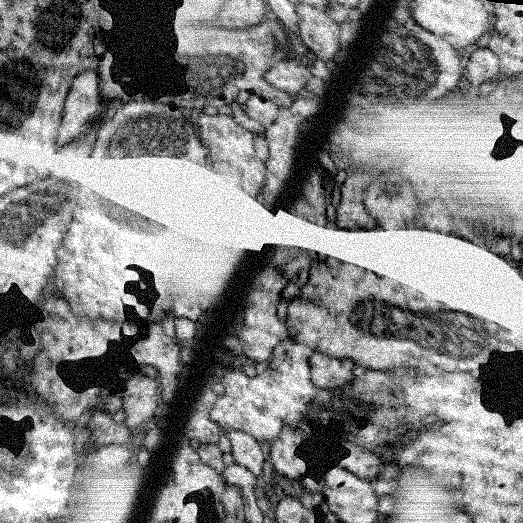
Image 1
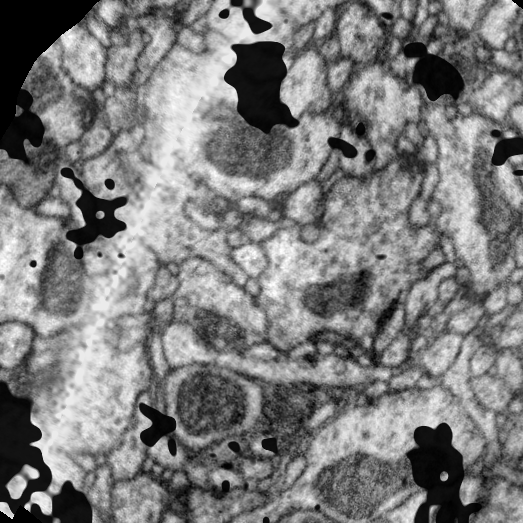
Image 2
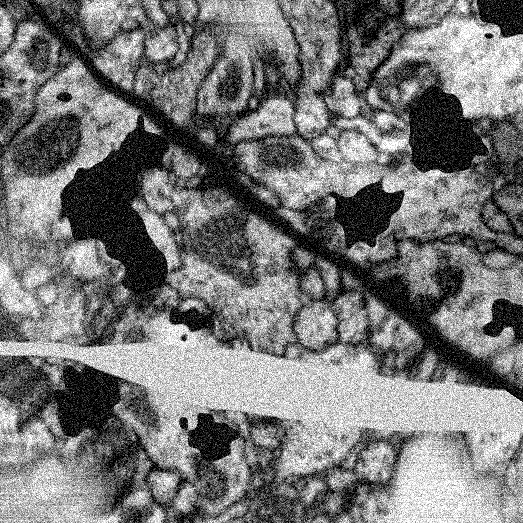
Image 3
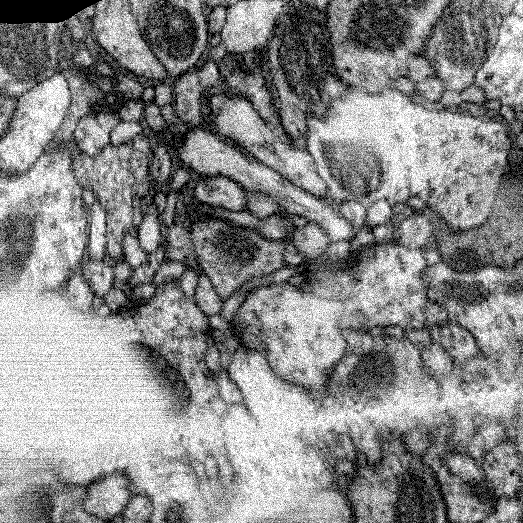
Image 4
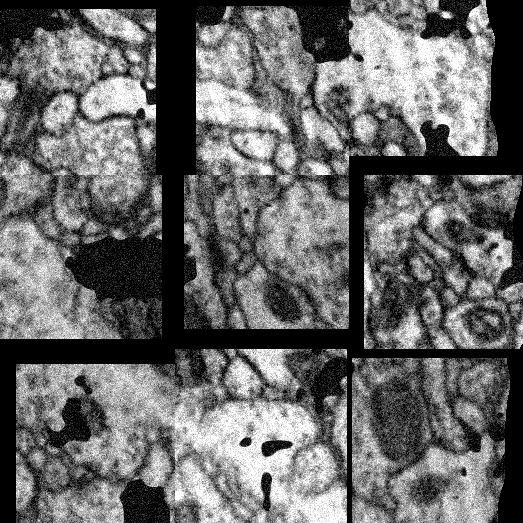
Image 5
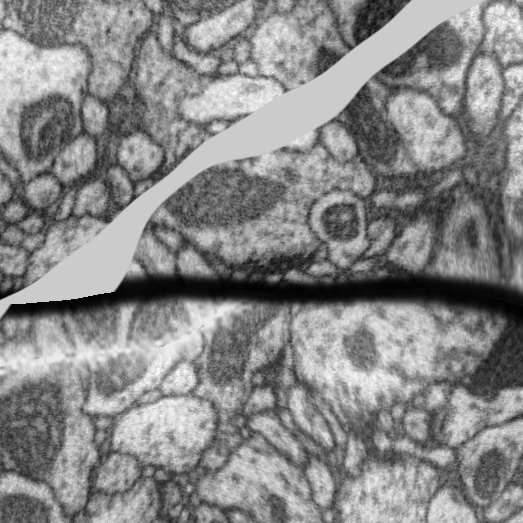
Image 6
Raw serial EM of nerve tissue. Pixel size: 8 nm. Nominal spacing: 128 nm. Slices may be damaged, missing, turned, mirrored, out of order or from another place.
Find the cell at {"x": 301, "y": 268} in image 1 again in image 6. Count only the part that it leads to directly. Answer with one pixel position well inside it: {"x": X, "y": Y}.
{"x": 160, "y": 266}

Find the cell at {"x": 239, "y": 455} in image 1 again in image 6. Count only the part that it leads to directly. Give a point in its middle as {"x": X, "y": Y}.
{"x": 181, "y": 381}

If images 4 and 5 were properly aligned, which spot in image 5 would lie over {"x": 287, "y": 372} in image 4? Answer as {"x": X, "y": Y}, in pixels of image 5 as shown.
{"x": 311, "y": 297}

